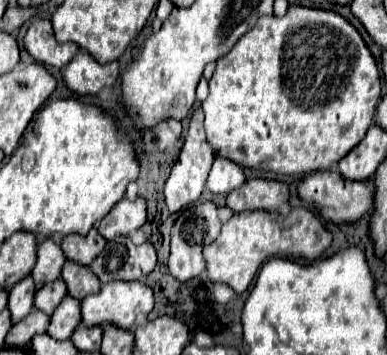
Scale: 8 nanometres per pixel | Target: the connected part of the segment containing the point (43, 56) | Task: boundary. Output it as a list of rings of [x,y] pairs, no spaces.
[[[37,19],[29,25],[29,31],[23,39],[25,49],[43,65],[65,67],[75,53],[79,51],[77,43],[59,43],[53,35],[51,21]]]

